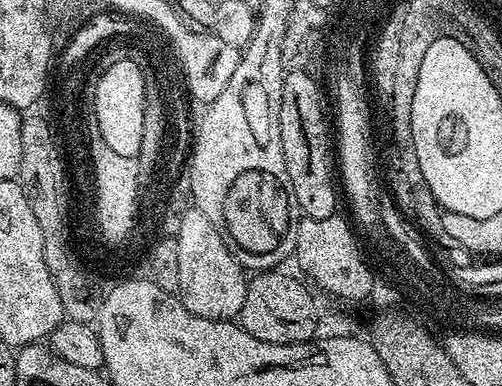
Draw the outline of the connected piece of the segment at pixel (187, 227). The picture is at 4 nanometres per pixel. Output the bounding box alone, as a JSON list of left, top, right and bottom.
[177,209,248,322]

